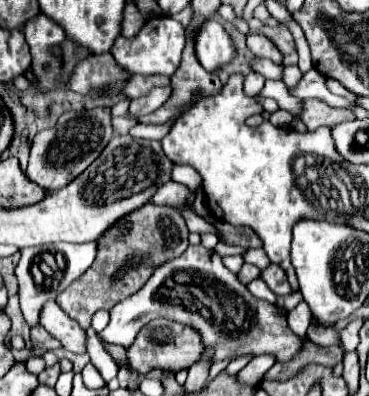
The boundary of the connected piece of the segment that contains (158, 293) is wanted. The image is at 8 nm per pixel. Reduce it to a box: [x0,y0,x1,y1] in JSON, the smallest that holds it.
[99,245,303,363]

